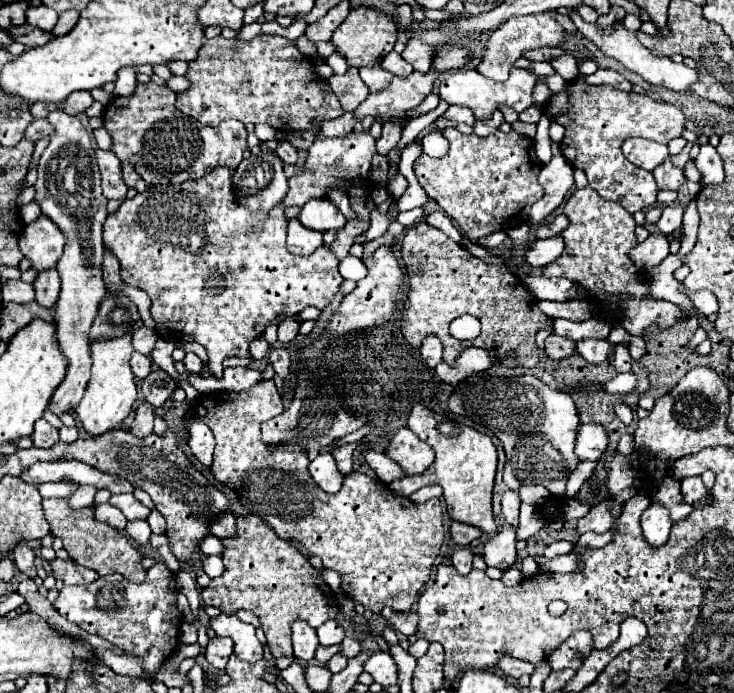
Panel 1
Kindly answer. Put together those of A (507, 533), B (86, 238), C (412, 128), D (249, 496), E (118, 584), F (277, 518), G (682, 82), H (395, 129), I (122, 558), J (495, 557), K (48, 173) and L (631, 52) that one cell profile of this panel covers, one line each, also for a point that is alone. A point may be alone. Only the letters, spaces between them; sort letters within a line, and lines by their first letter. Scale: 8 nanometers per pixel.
A J
B K
C
D F
E
G L
H
I

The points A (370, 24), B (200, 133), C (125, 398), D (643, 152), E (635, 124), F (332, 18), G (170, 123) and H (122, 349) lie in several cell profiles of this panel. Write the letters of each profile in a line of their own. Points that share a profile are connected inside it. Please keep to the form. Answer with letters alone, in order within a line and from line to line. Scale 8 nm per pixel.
A
B G
C H
D
E
F

